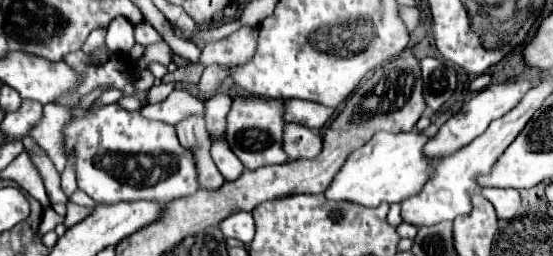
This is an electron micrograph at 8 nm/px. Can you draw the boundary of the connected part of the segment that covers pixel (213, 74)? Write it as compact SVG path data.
M209 65L205 67L203 71L203 77L199 81L199 93L203 97L211 97L213 93L217 93L221 81L227 77L229 69L227 67L221 67L221 65Z

